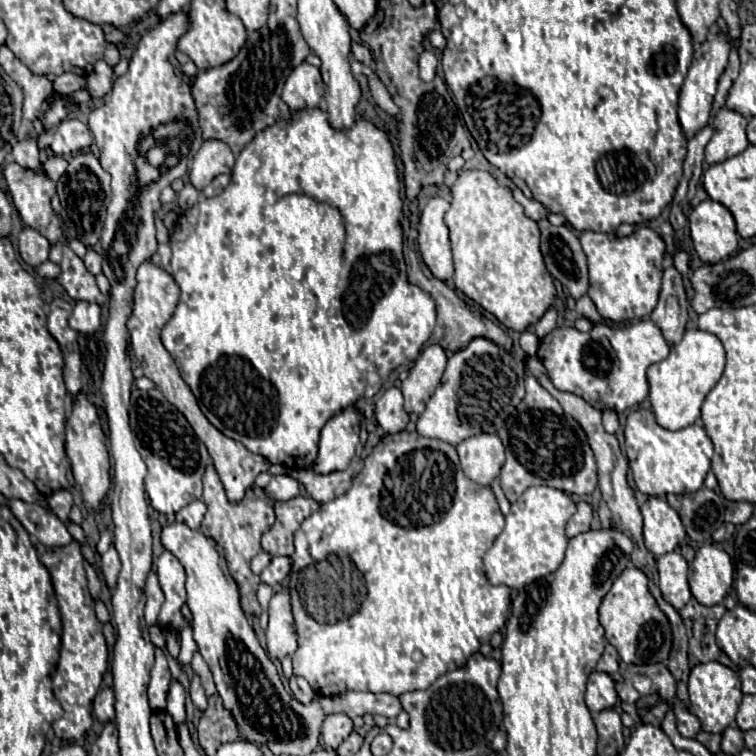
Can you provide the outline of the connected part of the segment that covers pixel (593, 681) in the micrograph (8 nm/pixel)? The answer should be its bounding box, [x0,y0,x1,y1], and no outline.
[586,672,618,712]

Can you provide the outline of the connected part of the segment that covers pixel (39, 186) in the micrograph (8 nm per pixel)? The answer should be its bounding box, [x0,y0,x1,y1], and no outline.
[4,162,62,244]

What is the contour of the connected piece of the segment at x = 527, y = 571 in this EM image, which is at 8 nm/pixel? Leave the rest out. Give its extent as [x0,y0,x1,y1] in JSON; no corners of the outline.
[484,486,576,588]

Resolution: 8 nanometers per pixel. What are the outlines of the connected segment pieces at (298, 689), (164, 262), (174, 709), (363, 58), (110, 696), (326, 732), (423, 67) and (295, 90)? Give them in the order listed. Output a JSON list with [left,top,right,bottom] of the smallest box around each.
[[288,676,316,704],[152,244,172,268],[168,678,186,724],[352,42,372,66],[94,686,114,722],[322,714,354,748],[420,50,438,82],[282,62,324,110]]

